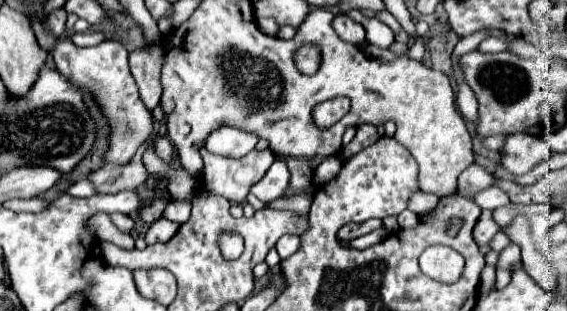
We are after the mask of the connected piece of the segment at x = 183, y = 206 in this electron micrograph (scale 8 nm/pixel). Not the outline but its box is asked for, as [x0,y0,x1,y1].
[165,201,191,223]

